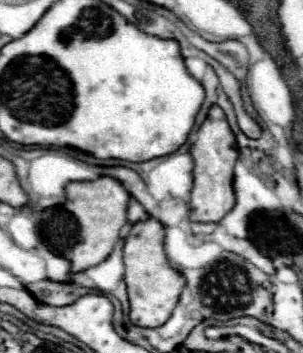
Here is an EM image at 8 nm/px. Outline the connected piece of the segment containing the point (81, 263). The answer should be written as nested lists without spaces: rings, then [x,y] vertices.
[[[100,176],[98,180],[92,182],[70,182],[66,186],[66,204],[48,208],[40,214],[40,226],[42,226],[42,240],[44,244],[58,256],[64,256],[72,264],[72,272],[82,272],[86,268],[92,268],[106,260],[114,248],[114,244],[120,238],[120,228],[126,224],[126,206],[128,206],[130,194],[126,188],[110,176]]]

